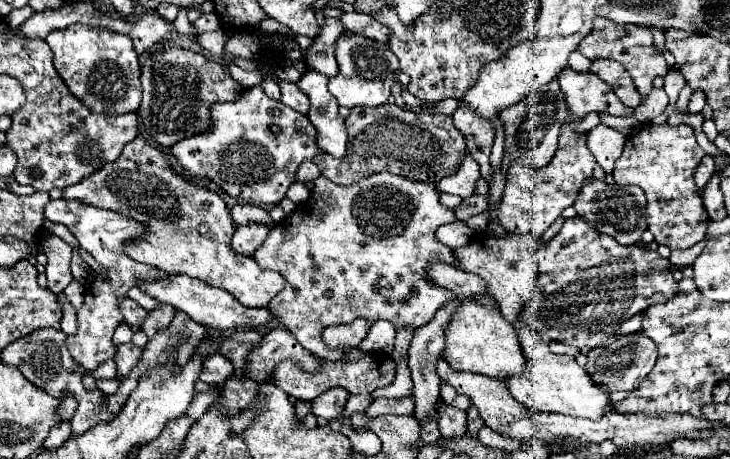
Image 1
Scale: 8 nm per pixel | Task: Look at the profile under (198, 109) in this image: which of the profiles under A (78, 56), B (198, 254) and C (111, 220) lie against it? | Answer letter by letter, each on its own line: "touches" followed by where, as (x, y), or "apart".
A: touches (141, 89)
B: touches (148, 139)
C: apart

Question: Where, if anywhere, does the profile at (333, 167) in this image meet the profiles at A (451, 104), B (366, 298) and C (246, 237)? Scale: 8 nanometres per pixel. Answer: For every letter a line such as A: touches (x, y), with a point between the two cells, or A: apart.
A: touches (442, 113)
B: touches (374, 173)
C: apart

